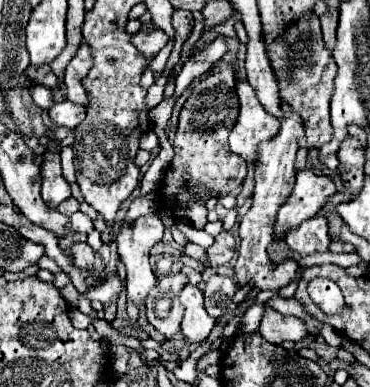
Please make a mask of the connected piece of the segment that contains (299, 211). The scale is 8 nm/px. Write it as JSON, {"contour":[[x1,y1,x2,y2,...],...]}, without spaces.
{"contour":[[317,166,299,170,291,196,277,212,275,232,285,236,289,228,299,226,303,220,315,216,333,192,337,192,335,182,327,174,317,174]]}

